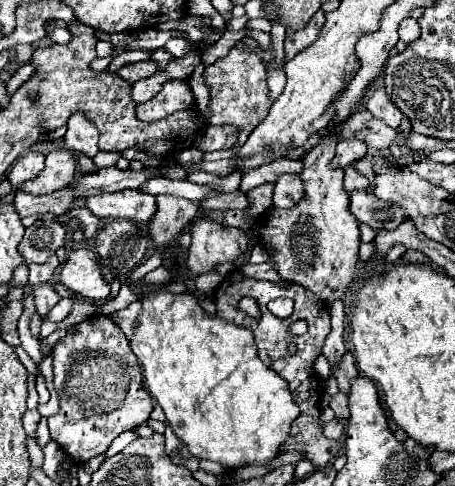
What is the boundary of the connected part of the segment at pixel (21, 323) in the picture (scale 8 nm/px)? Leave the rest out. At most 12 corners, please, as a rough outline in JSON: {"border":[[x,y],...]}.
{"border":[[26,286],[26,308],[18,320],[22,348],[34,364],[44,358],[38,338],[28,328],[28,318],[36,312],[32,288]]}

